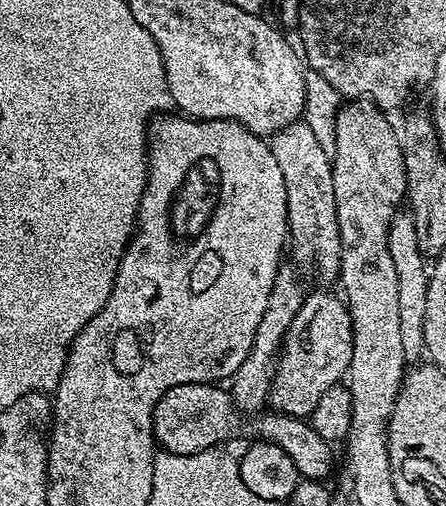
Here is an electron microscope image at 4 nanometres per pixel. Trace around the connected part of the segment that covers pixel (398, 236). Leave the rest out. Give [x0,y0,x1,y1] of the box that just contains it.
[387,209,429,361]

